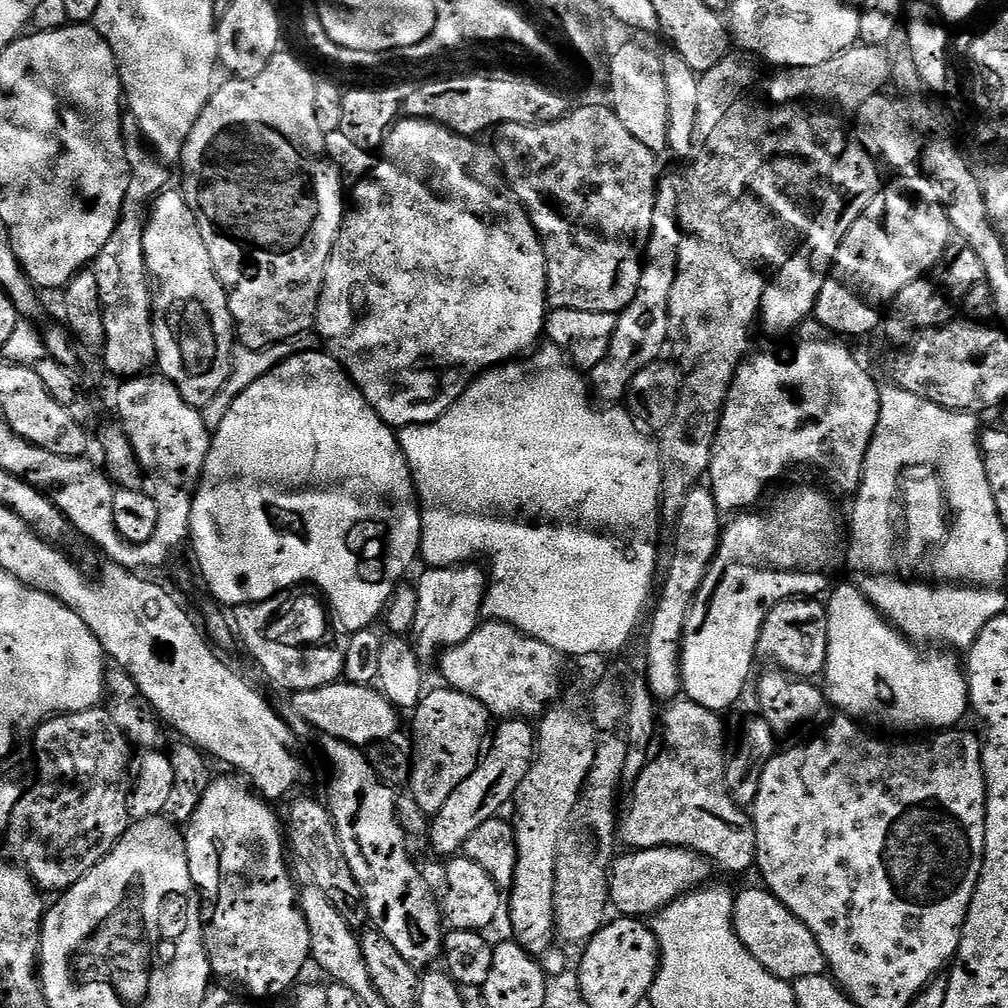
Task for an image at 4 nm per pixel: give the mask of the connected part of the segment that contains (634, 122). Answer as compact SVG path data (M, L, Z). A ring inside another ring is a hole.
M625 42L608 60L610 82L607 91L612 91L610 107L612 112L646 146L646 150L657 154L668 152L668 127L670 110L666 106L666 74L664 61L657 53L642 50L642 46Z

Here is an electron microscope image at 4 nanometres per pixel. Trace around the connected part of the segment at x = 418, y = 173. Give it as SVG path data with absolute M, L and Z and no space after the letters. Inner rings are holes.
M397 120L384 139L384 157L381 160L379 157L373 163L368 177L351 189L350 207L326 266L324 289L316 311L315 331L328 355L333 356L357 384L366 402L370 402L372 409L396 430L411 424L433 424L439 416L446 414L446 410L450 410L453 402L471 386L477 374L531 353L544 336L544 317L550 311L544 244L530 222L528 211L512 193L495 151L480 142L471 136L460 136L442 124L435 124L433 120Z

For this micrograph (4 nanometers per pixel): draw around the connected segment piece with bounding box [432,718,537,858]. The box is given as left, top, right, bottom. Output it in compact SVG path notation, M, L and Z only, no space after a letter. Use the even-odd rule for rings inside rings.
M504 718L495 725L494 735L487 745L486 751L481 755L480 765L446 798L446 806L435 813L432 824L432 848L440 856L452 858L463 849L464 844L482 826L482 822L497 819L504 808L504 804L513 803L518 786L522 778L530 770L534 762L534 749L536 747L537 733L527 719ZM496 732L496 737L495 736ZM493 739L493 740L492 740Z

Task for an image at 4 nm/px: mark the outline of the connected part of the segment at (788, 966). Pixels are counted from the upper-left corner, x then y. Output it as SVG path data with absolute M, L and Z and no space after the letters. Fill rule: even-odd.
M760 886L737 891L732 902L732 925L742 946L779 980L794 982L798 978L825 975L824 955L814 934L771 891Z

